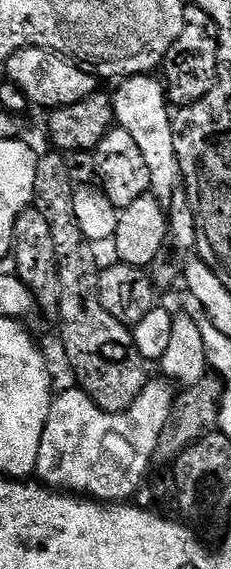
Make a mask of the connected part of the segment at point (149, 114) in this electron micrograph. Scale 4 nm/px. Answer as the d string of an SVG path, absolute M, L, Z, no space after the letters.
M139 74L122 80L119 89L112 94L116 124L127 131L140 148L151 174L150 194L154 200L170 208L172 195L179 184L181 174L173 143L172 116L167 102L165 87L154 76Z

